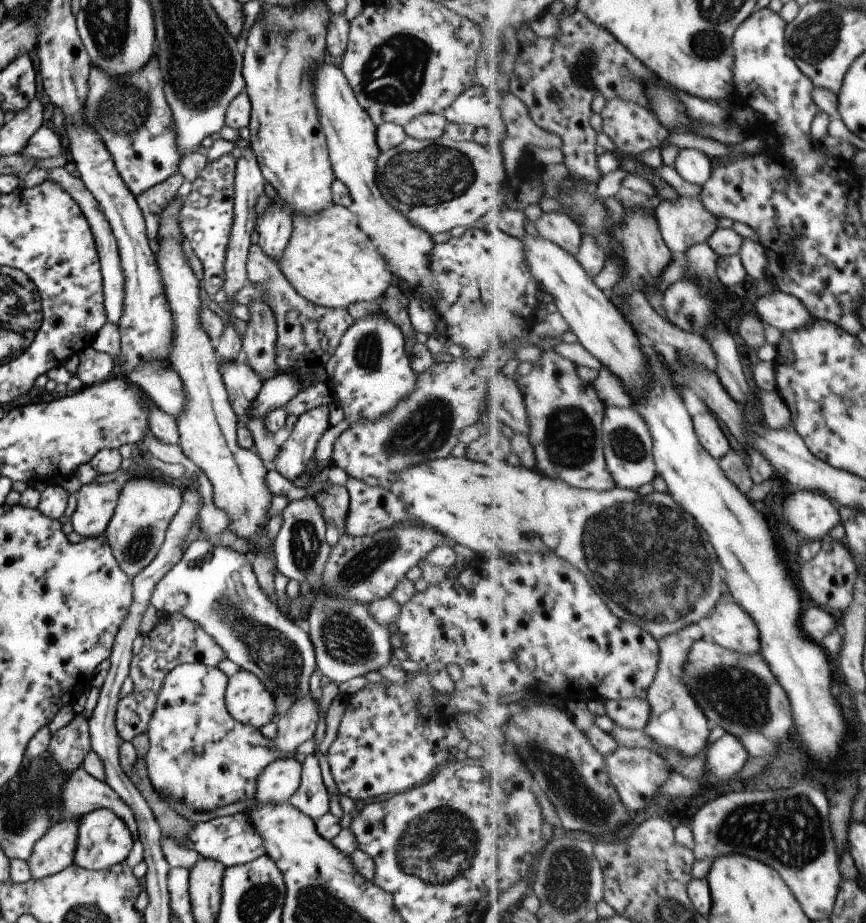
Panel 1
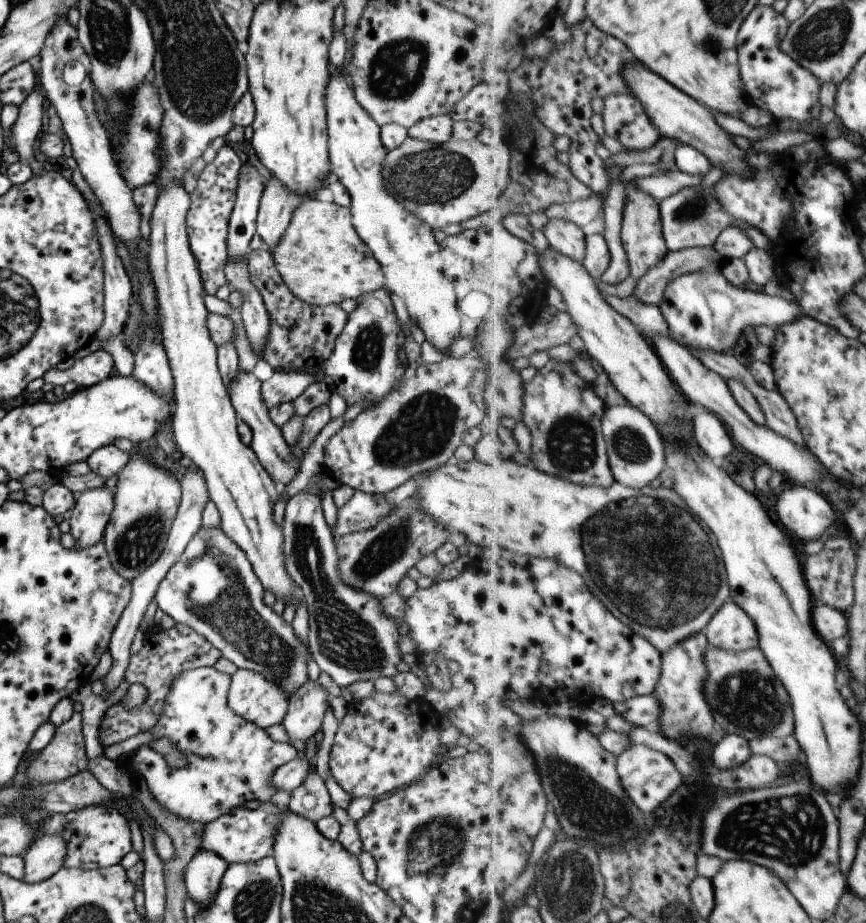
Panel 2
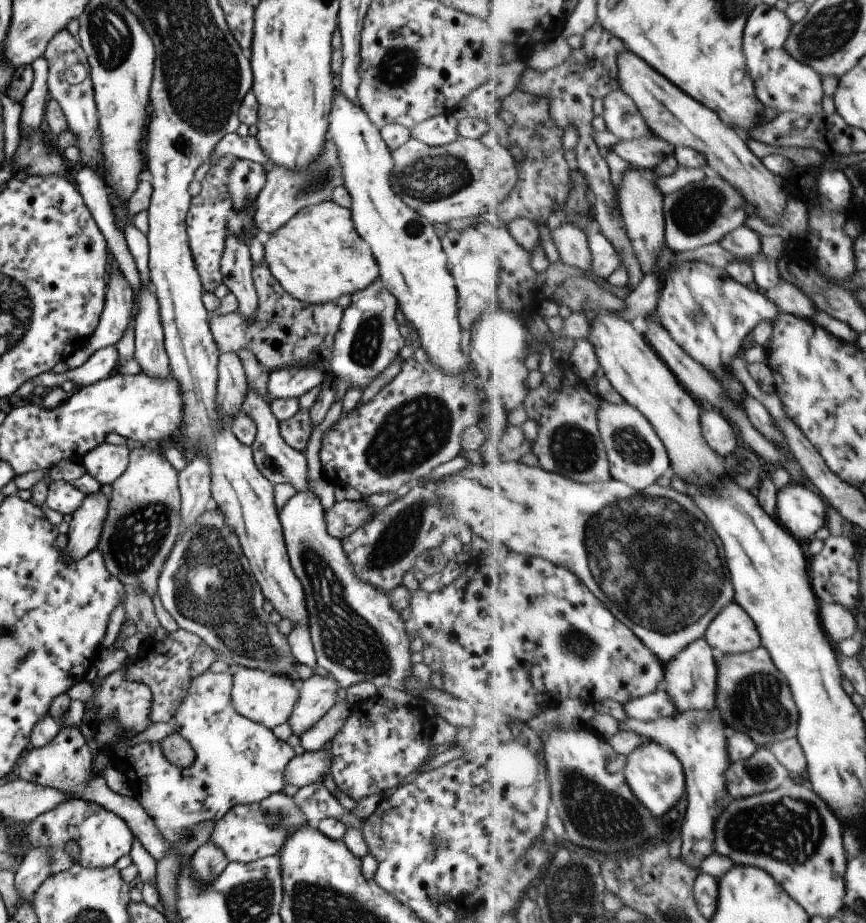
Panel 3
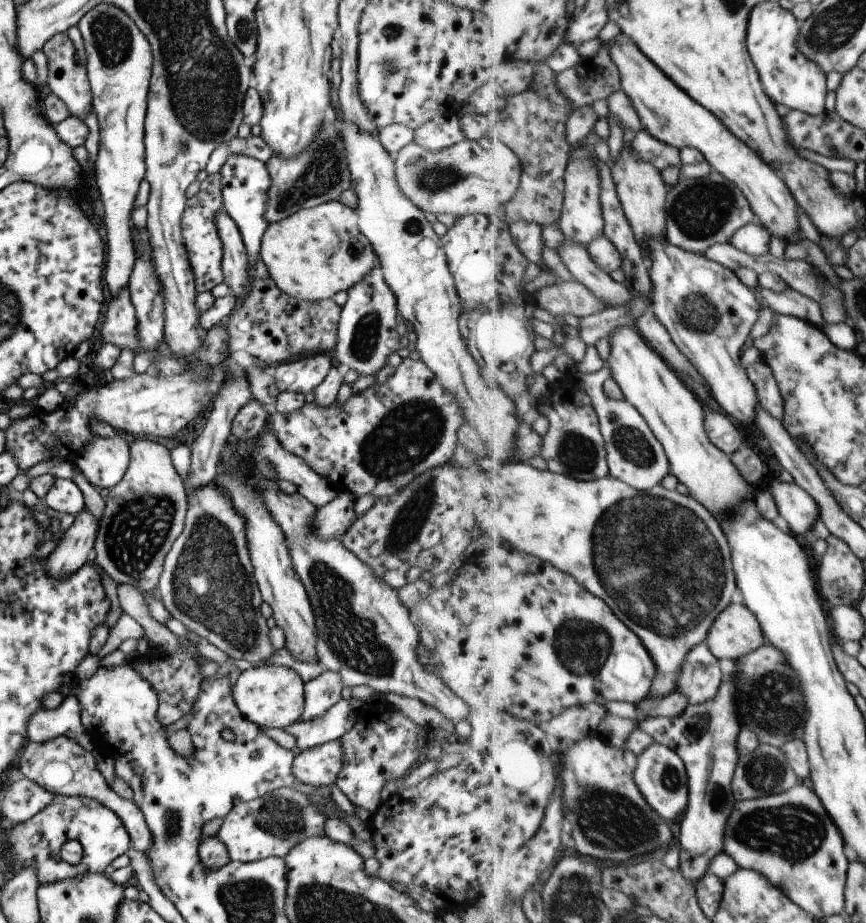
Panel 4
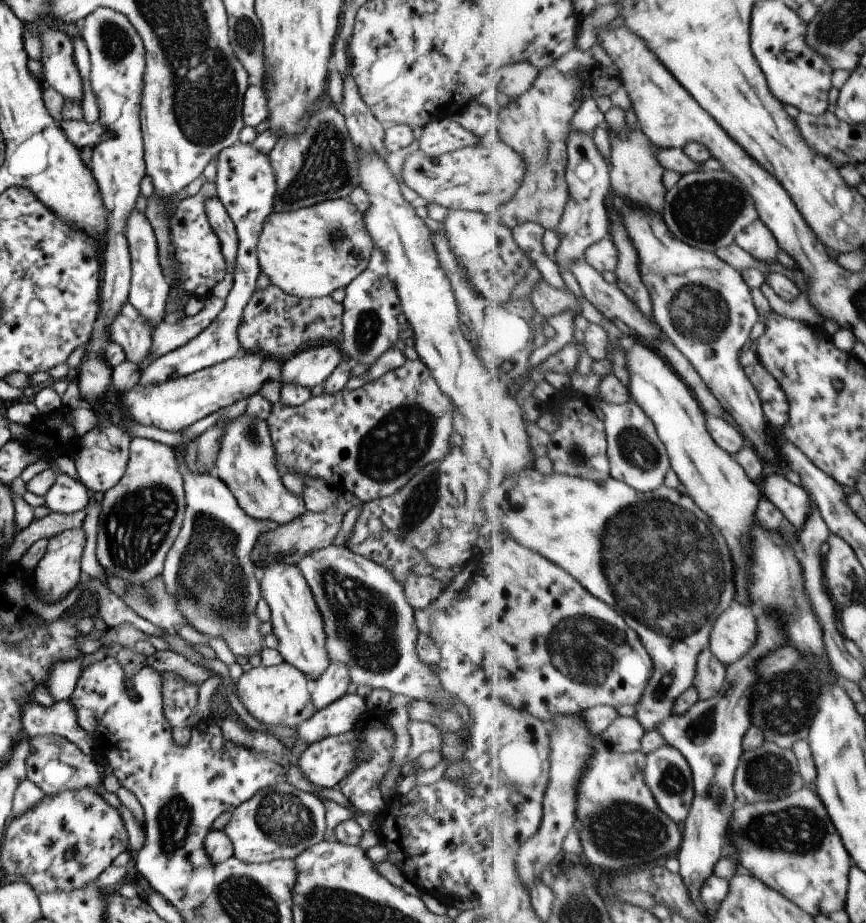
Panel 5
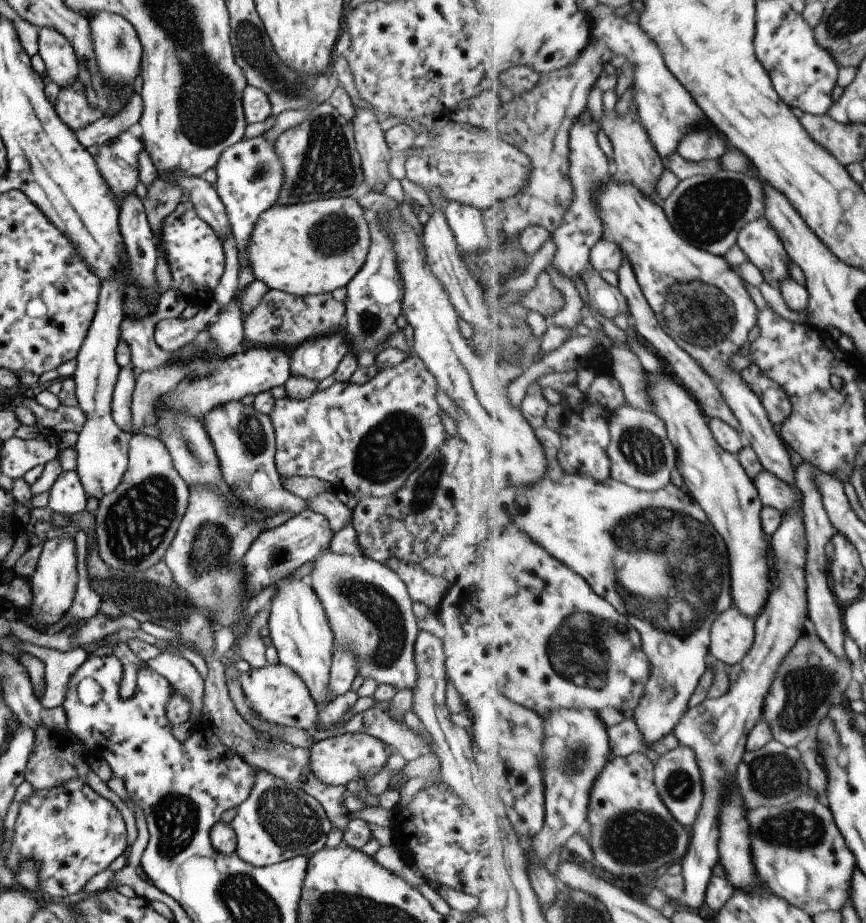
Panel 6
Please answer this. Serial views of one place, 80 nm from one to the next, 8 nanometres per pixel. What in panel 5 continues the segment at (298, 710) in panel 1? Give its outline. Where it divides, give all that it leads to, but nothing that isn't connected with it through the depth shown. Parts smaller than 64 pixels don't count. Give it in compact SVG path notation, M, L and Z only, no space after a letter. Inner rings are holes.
M329 663L325 672L309 685L311 702L319 710L341 698L349 686L348 670L343 663Z

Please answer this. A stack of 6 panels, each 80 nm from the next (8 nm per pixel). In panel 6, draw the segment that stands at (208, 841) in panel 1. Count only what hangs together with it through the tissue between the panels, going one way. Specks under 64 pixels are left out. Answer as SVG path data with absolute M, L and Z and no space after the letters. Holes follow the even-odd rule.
M263 769L254 772L249 794L236 806L230 825L236 836L234 851L241 860L256 867L266 867L297 855L310 857L324 847L325 836L331 828L317 800Z

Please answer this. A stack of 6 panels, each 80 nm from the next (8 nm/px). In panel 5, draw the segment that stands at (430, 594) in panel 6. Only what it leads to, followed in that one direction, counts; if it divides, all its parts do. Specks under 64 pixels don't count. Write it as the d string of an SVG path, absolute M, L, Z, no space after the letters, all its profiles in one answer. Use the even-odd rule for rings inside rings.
M411 570L402 582L403 592L407 602L413 609L426 609L445 586L445 581L437 580L431 575L417 575Z

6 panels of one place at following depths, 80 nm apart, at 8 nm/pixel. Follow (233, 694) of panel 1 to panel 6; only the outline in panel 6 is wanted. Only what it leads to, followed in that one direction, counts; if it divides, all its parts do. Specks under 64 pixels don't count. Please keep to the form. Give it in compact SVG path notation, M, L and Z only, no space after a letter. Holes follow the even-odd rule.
M277 662L250 669L242 672L238 680L246 703L261 720L277 726L302 728L309 733L319 731L314 728L317 720L316 704L310 697L305 683L284 664Z

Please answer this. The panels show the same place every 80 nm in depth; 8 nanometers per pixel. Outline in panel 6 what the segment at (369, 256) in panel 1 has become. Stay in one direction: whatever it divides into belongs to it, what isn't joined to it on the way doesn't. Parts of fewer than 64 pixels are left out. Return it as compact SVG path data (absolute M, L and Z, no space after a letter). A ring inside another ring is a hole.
M355 196L325 197L324 199L305 203L293 203L286 205L280 205L279 203L275 202L266 211L261 212L261 214L256 218L249 238L246 240L244 257L246 258L246 262L248 263L248 267L252 272L253 278L261 281L268 289L277 289L295 296L332 293L336 288L344 287L349 282L349 279L355 276L356 272L363 264L370 243L370 232L368 231L367 219L368 218L365 216L362 206L358 203L358 200L355 198Z

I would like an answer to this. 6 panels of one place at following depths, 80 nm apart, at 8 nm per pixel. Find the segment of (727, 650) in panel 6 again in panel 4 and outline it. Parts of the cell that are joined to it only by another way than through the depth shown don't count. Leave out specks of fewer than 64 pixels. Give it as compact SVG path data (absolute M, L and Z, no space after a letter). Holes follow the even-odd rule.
M731 604L715 620L706 642L720 661L735 661L761 648L765 644L765 636L759 620L745 604Z

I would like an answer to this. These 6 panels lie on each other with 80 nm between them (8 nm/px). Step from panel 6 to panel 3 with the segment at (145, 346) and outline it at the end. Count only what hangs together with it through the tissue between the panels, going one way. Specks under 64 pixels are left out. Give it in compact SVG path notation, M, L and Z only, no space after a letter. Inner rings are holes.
M112 261L108 264L108 282L105 288L105 301L99 323L87 340L85 348L69 356L64 363L69 368L77 368L93 352L100 348L115 345L129 328L131 318L131 290L123 274Z

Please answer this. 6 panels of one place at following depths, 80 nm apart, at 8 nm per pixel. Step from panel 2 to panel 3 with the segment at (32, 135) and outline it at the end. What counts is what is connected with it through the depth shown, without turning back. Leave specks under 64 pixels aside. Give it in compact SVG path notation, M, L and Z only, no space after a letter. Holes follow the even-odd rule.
M39 56L30 63L32 69L32 84L21 102L21 115L19 120L19 135L27 136L33 130L39 130L41 120L44 118L47 62Z

